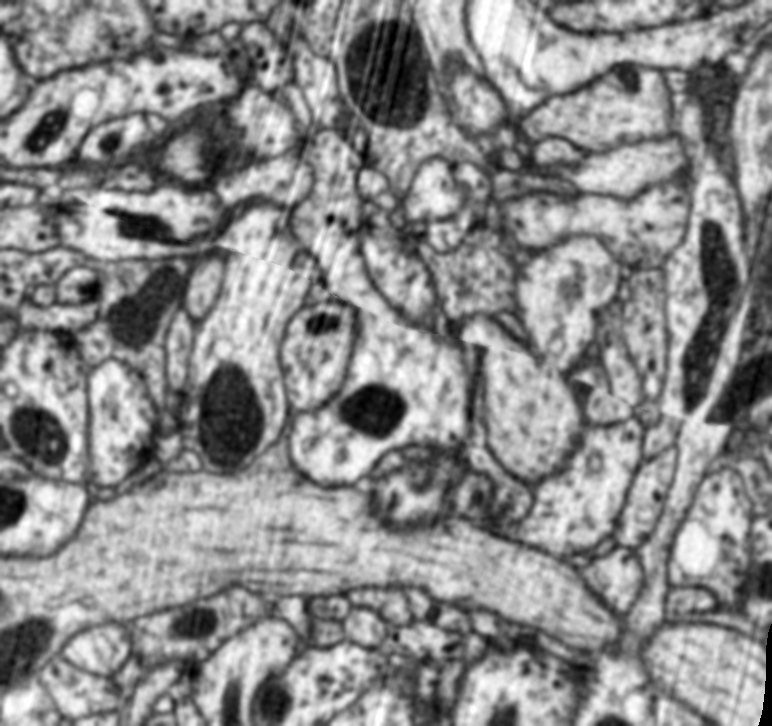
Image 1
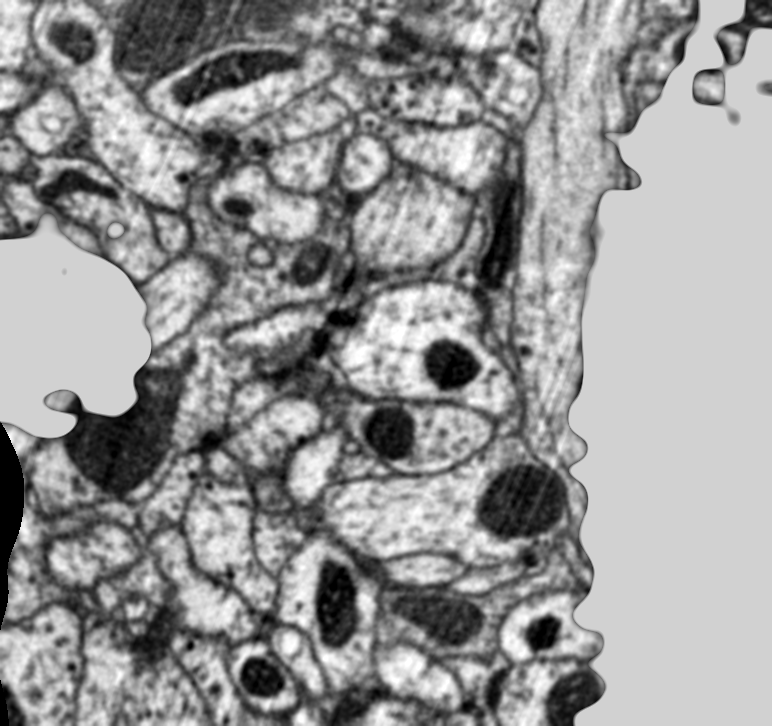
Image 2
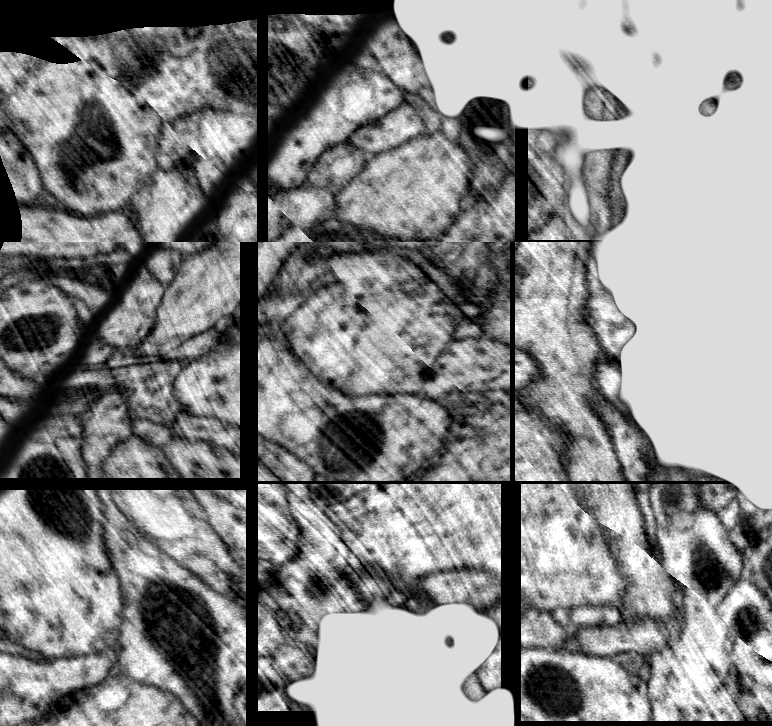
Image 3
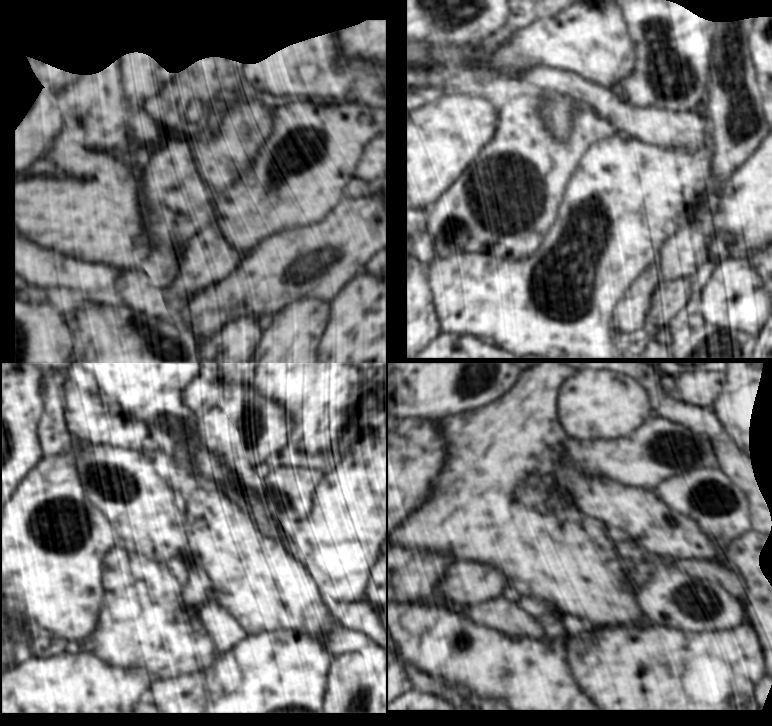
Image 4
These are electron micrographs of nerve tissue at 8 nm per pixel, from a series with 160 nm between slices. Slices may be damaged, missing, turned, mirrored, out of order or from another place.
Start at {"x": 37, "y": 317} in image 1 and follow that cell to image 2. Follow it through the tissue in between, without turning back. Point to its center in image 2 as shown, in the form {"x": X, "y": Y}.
{"x": 477, "y": 675}

